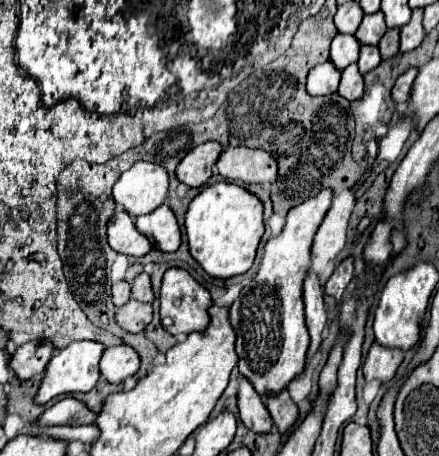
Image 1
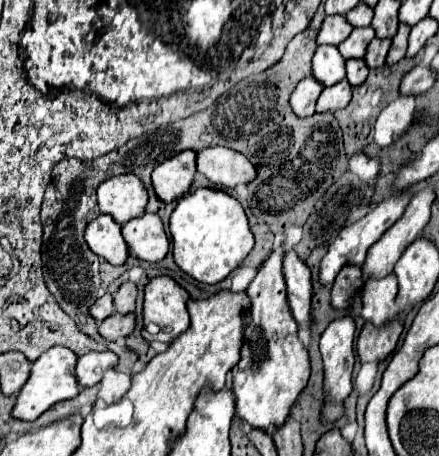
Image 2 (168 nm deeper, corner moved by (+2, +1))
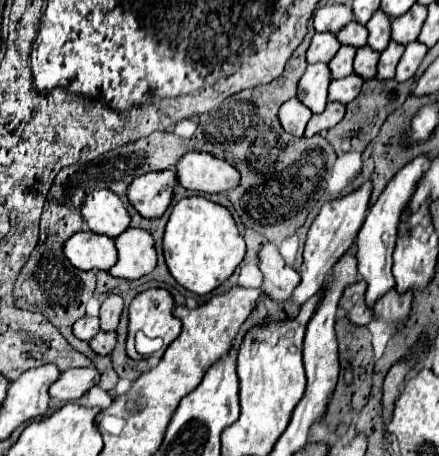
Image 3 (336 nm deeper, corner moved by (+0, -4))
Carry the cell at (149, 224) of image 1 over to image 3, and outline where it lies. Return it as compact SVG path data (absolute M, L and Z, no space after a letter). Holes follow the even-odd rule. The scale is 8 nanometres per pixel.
M127 229L115 239L117 263L109 269L111 277L139 279L155 269L157 253L153 237L143 229Z

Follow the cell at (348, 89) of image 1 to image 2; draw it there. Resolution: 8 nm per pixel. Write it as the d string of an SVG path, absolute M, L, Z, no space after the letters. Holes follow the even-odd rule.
M341 80L329 88L325 88L317 100L317 112L335 112L335 110L341 110L349 104L351 100L351 84L347 80Z

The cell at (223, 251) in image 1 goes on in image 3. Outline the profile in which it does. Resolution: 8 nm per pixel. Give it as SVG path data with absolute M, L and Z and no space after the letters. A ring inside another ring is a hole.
M187 197L173 207L163 233L163 257L169 273L181 287L195 295L211 293L231 277L243 255L245 241L225 207L205 197Z

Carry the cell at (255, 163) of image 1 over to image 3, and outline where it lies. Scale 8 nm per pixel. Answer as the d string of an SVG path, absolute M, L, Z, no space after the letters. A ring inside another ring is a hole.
M189 151L177 161L177 185L201 193L223 193L239 185L239 173L223 159Z

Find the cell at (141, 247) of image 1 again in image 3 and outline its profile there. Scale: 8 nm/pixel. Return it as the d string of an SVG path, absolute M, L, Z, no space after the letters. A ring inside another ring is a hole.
M79 231L63 243L63 255L75 269L107 271L115 265L115 241L91 231Z

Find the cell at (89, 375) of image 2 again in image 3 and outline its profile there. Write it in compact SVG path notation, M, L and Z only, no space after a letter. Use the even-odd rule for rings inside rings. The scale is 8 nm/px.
M95 367L67 369L59 375L59 381L55 381L49 387L49 397L59 401L77 401L93 385L97 385L97 381L99 381L99 373Z

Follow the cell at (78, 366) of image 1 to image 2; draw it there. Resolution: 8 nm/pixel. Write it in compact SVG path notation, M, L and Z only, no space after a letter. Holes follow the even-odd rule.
M53 346L51 350L47 350L45 354L41 354L33 366L31 366L31 376L25 382L25 386L21 388L19 396L17 396L17 404L13 408L13 416L19 420L35 420L39 418L47 408L51 408L53 404L61 402L61 400L69 400L75 398L81 392L81 386L77 382L75 376L75 366L77 366L79 356L65 348L65 346Z

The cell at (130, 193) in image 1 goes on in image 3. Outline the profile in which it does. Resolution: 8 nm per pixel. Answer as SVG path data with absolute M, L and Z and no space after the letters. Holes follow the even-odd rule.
M95 189L87 193L81 205L81 217L89 231L111 239L119 237L129 227L129 213L123 201L109 189Z

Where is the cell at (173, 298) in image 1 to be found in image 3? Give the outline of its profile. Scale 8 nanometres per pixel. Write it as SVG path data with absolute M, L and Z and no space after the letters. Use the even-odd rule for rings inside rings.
M145 289L129 305L129 327L125 351L131 359L141 359L135 355L133 337L137 331L143 331L147 337L161 337L163 347L155 353L161 357L169 343L173 343L181 333L181 321L173 317L173 297L165 289Z

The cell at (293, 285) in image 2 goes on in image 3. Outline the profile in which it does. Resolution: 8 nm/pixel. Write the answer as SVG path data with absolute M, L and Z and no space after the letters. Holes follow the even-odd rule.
M267 243L257 257L263 273L261 291L277 303L287 301L287 297L291 297L291 289L295 289L295 285L299 283L299 273L283 261L279 249L271 243Z

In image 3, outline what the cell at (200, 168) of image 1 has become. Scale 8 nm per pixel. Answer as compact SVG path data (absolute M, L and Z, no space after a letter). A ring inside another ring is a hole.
M163 171L163 173L145 173L143 177L135 177L133 183L127 187L127 199L137 209L137 213L145 219L161 217L171 203L175 189L175 171Z

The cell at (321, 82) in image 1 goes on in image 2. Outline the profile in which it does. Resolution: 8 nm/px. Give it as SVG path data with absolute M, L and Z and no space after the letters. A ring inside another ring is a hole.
M307 76L305 80L301 80L295 88L295 92L291 94L291 108L293 112L297 112L297 116L305 118L311 116L315 112L317 106L317 98L321 94L323 86L319 80L315 80L313 76Z

